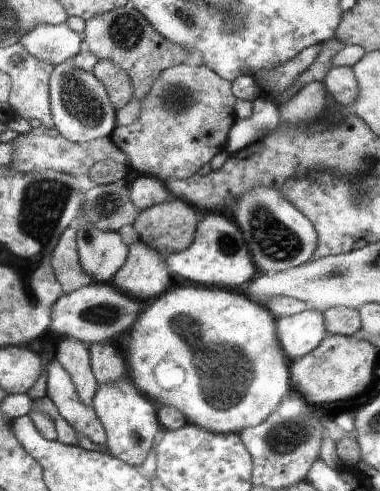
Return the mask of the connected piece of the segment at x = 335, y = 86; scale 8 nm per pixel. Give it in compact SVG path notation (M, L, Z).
M331 67L323 80L323 84L327 94L330 94L330 97L338 105L347 108L354 106L359 90L352 67Z

